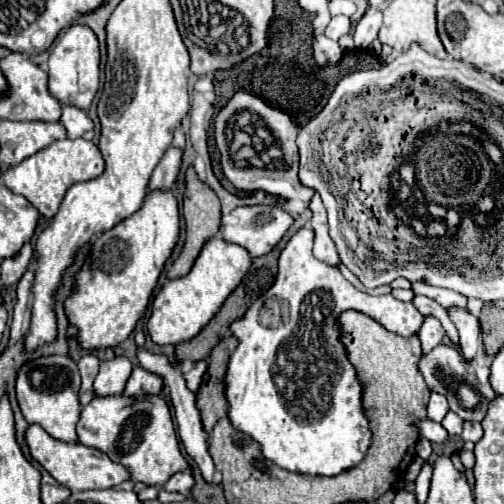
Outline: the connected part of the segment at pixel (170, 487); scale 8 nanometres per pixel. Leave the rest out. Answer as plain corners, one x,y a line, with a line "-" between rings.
190,469
180,471
180,473
174,473
174,475
168,479
168,483
164,485
166,491
178,491
178,493
188,493
192,487
194,487
194,479
192,479

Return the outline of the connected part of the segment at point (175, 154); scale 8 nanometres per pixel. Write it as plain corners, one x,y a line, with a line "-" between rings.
170,147
164,157
160,159
160,163
156,165
150,183
148,183
148,193
150,191
170,191
170,187
176,181
178,169
180,169
180,159
182,159
182,151

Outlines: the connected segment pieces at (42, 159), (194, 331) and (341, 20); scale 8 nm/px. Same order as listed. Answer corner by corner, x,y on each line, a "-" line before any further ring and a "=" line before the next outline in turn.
82,137
80,139
62,139
62,141
54,141
50,147
44,147
42,151
30,155
20,165
10,167
2,175
2,183
10,191
26,197
40,211
40,215
44,215
46,219
52,219
56,215
66,191
74,183
96,179
98,175
102,175
102,171
104,171
104,159
92,141
86,141
=
210,237
194,267
182,279
170,279
152,301
152,315
148,319
148,335
156,345
176,345
198,335
204,325
216,315
222,307
224,299
234,291
234,287
242,281
246,271
250,269
250,255
244,247
226,243
222,237
=
338,15
338,17
334,17
334,21
328,25
326,35
328,35
330,39
338,41
338,39
340,39
342,35
346,35
348,31
350,31
350,19
344,17
344,15

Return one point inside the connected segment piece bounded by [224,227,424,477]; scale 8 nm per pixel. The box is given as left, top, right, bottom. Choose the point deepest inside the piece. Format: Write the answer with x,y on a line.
289,385

